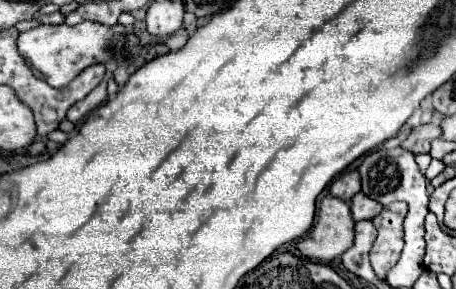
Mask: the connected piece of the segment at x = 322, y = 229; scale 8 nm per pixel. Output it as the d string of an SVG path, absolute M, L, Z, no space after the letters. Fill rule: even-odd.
M327 194L319 204L319 220L297 242L297 250L307 260L327 264L353 246L353 226L349 204Z

